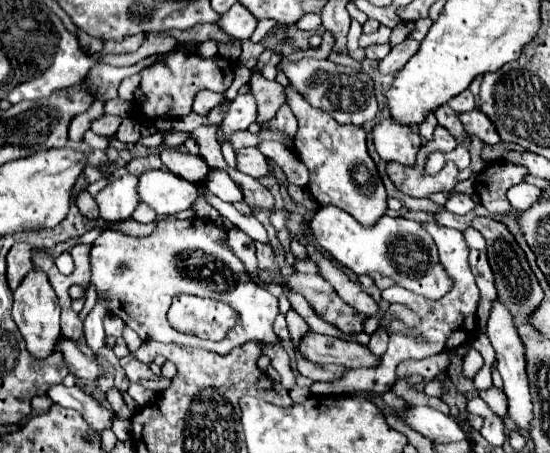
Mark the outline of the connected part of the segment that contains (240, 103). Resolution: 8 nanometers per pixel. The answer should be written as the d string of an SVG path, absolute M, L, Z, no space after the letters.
M249 94L247 96L237 96L223 122L221 122L221 130L223 130L223 142L221 142L221 150L223 150L223 156L227 160L227 164L231 168L235 168L235 150L231 148L229 140L231 140L231 134L237 132L237 130L247 130L249 124L255 122L255 98L251 98Z

